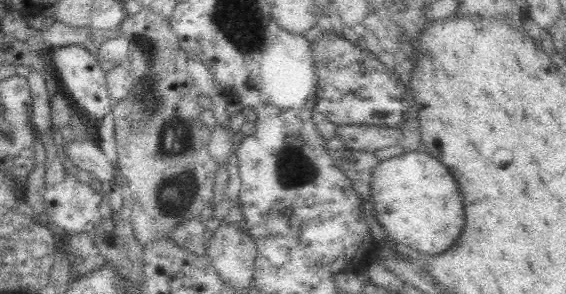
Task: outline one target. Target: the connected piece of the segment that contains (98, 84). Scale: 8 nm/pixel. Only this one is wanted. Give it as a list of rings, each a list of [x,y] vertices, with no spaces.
[[[66,45],[66,47],[51,47],[49,58],[52,67],[58,71],[58,77],[64,85],[64,91],[68,93],[71,98],[71,103],[75,104],[77,109],[84,115],[87,115],[92,121],[96,121],[96,126],[99,127],[98,122],[104,117],[111,115],[113,104],[108,98],[108,90],[106,89],[106,80],[104,75],[103,62],[96,56],[91,55],[86,47],[79,45]]]

